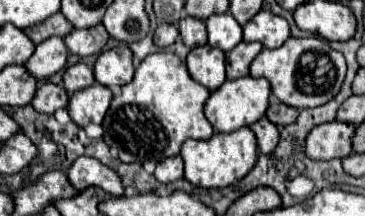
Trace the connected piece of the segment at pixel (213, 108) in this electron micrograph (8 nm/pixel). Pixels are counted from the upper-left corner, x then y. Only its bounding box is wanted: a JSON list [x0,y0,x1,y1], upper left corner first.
[205,76,271,134]

